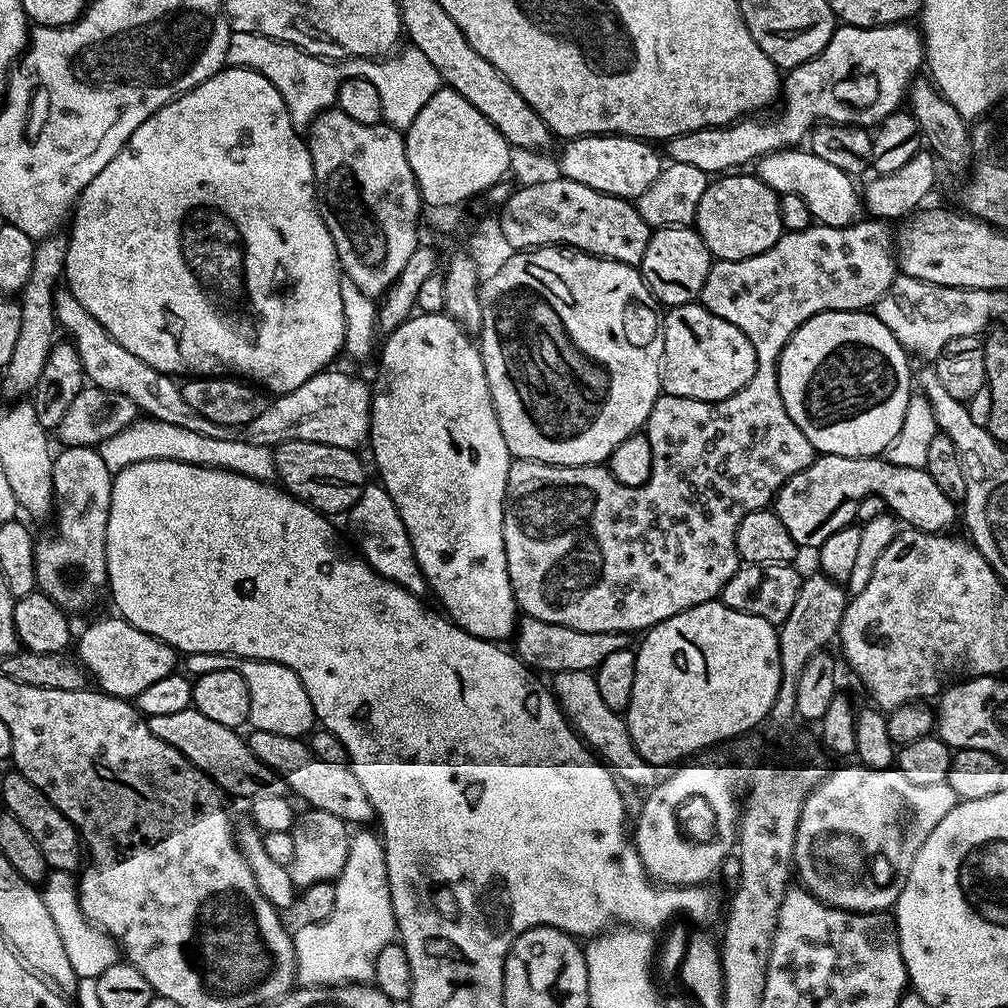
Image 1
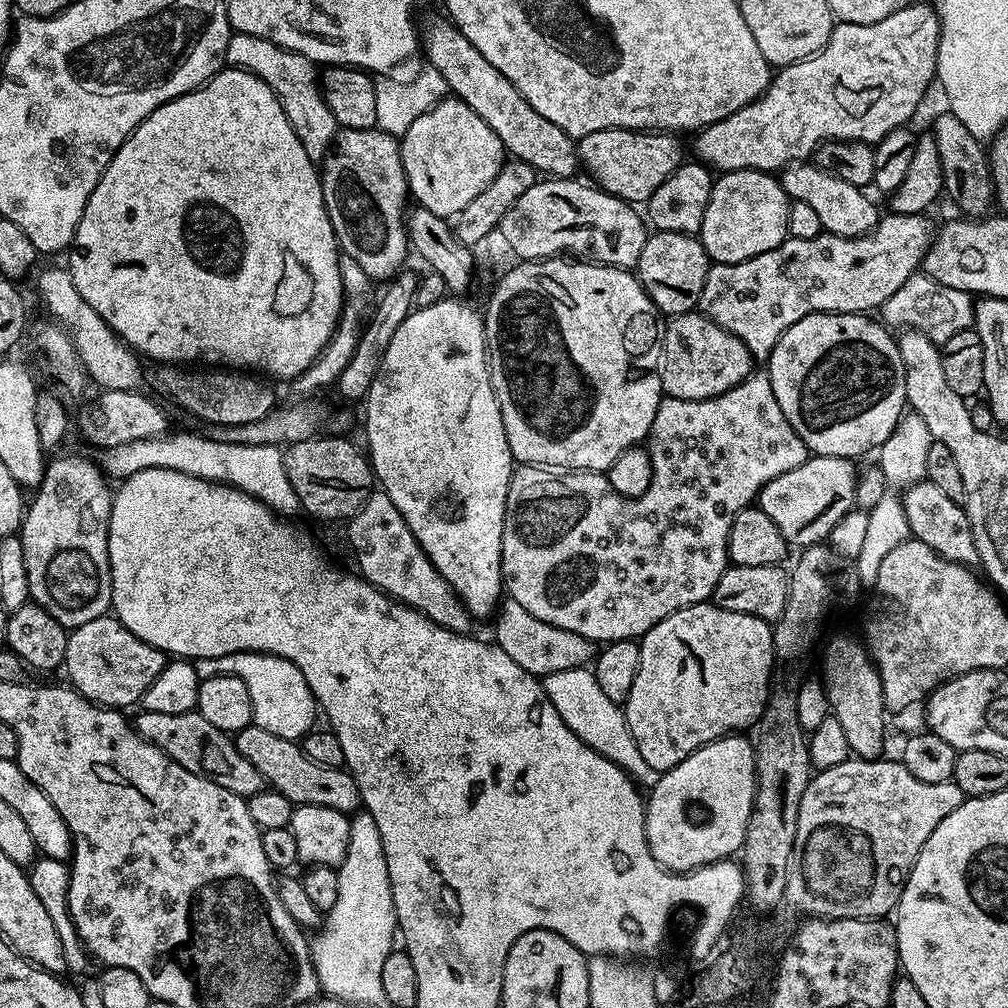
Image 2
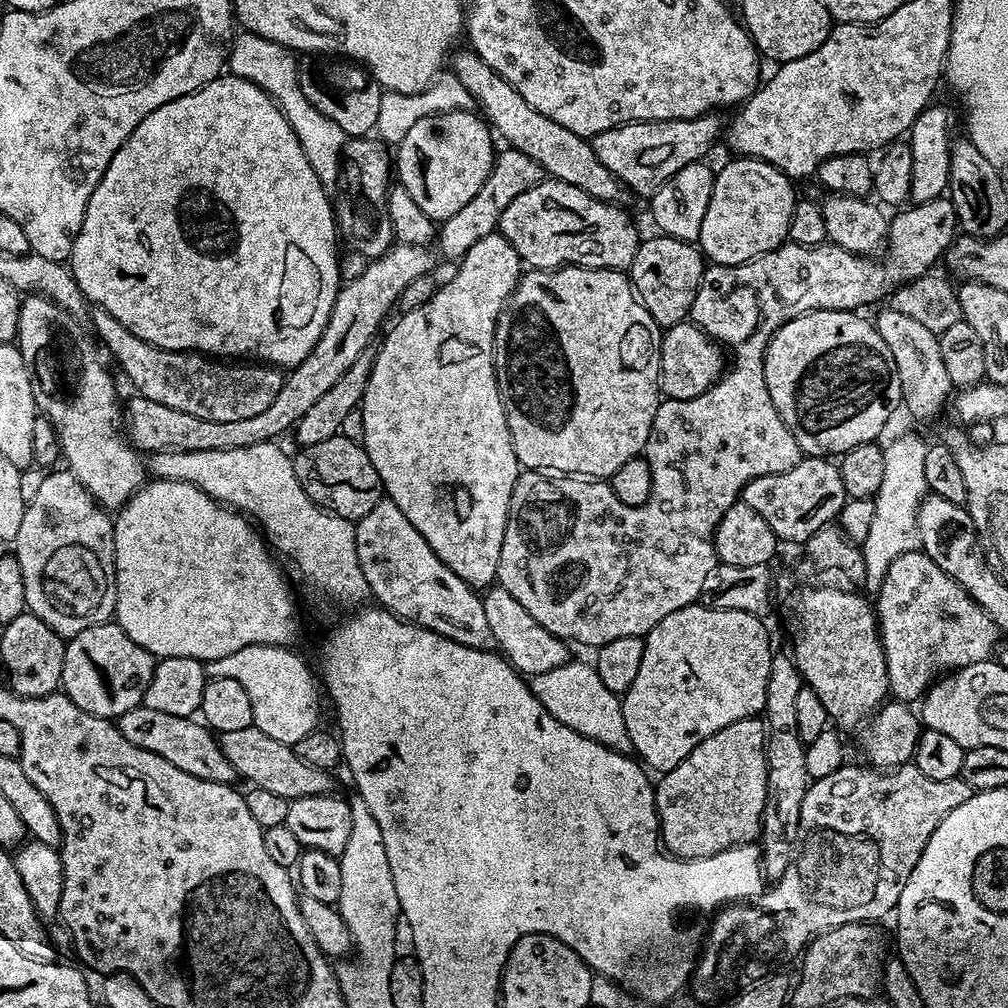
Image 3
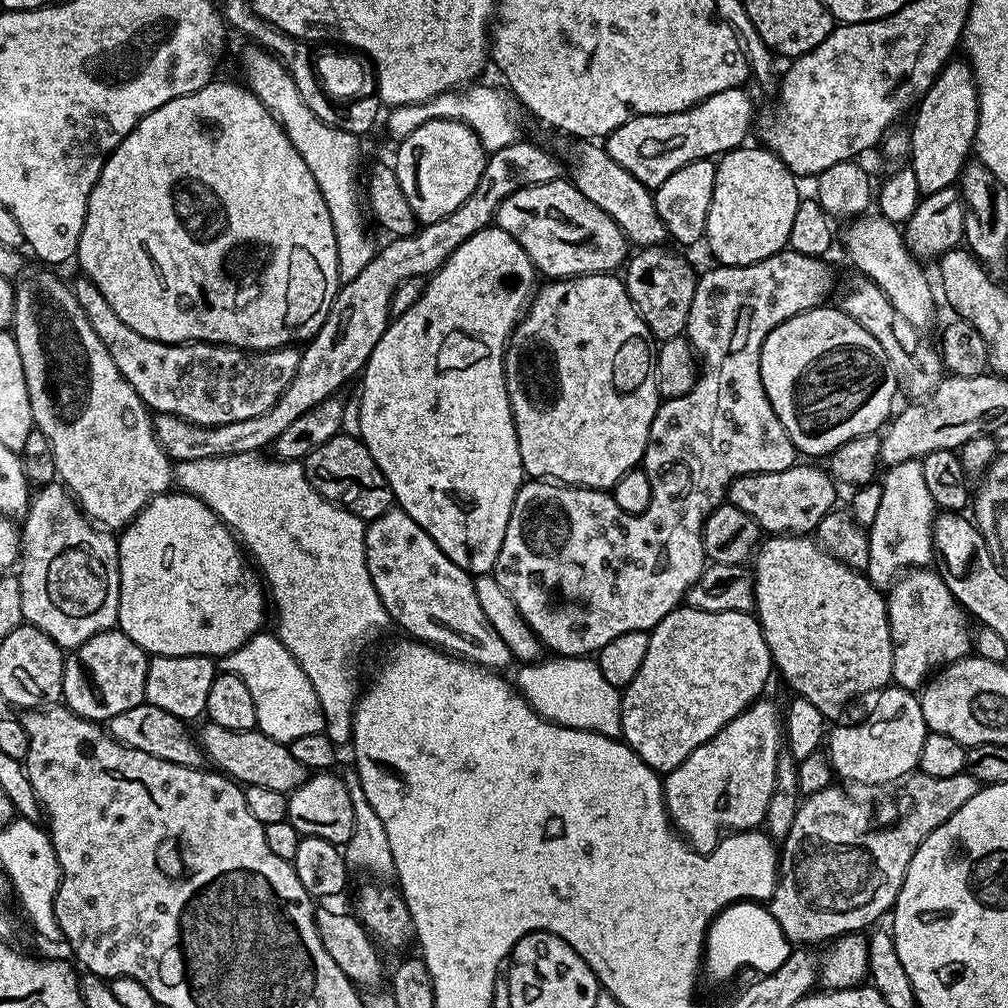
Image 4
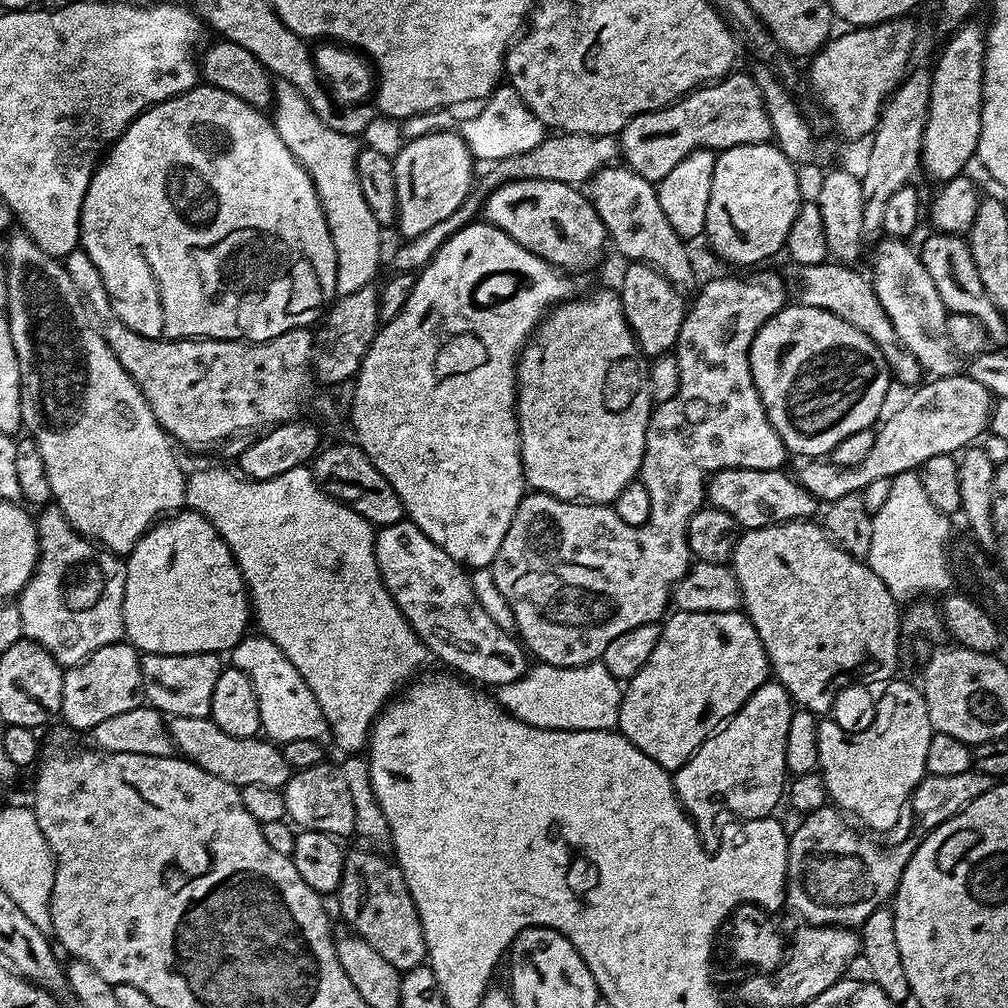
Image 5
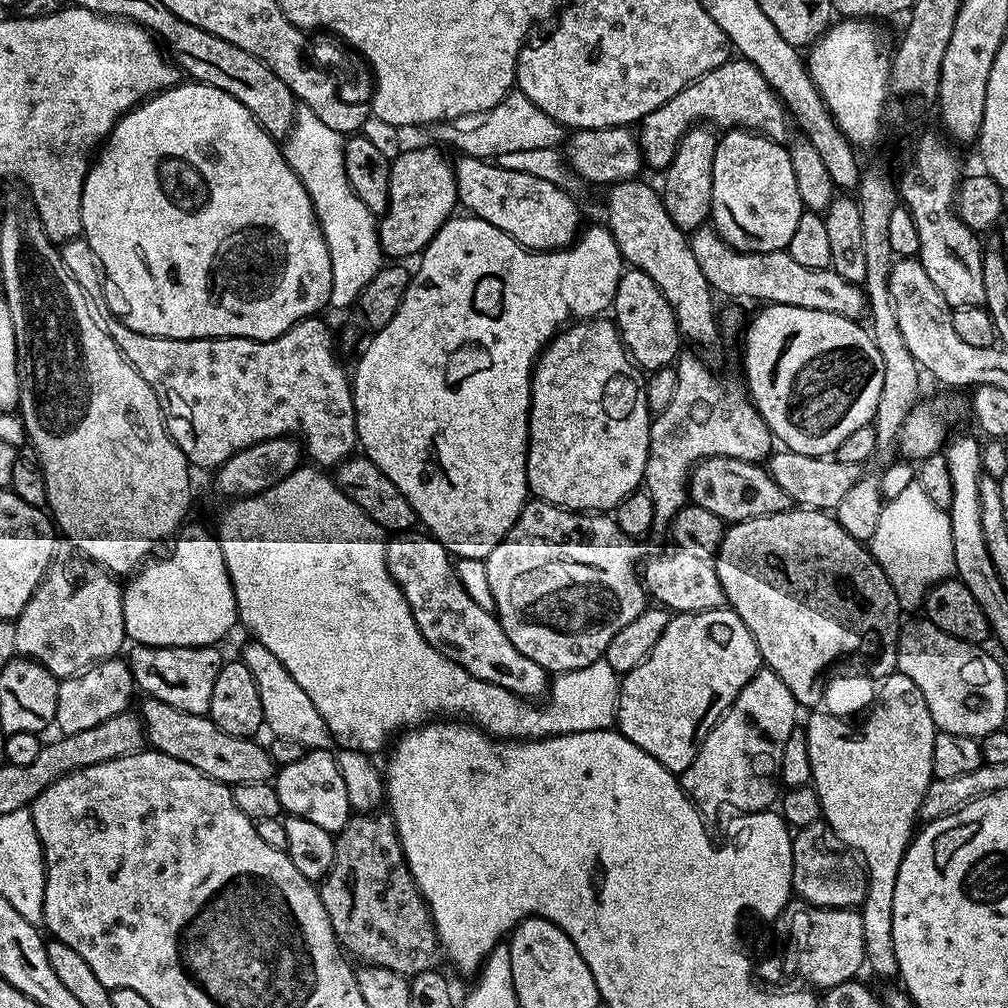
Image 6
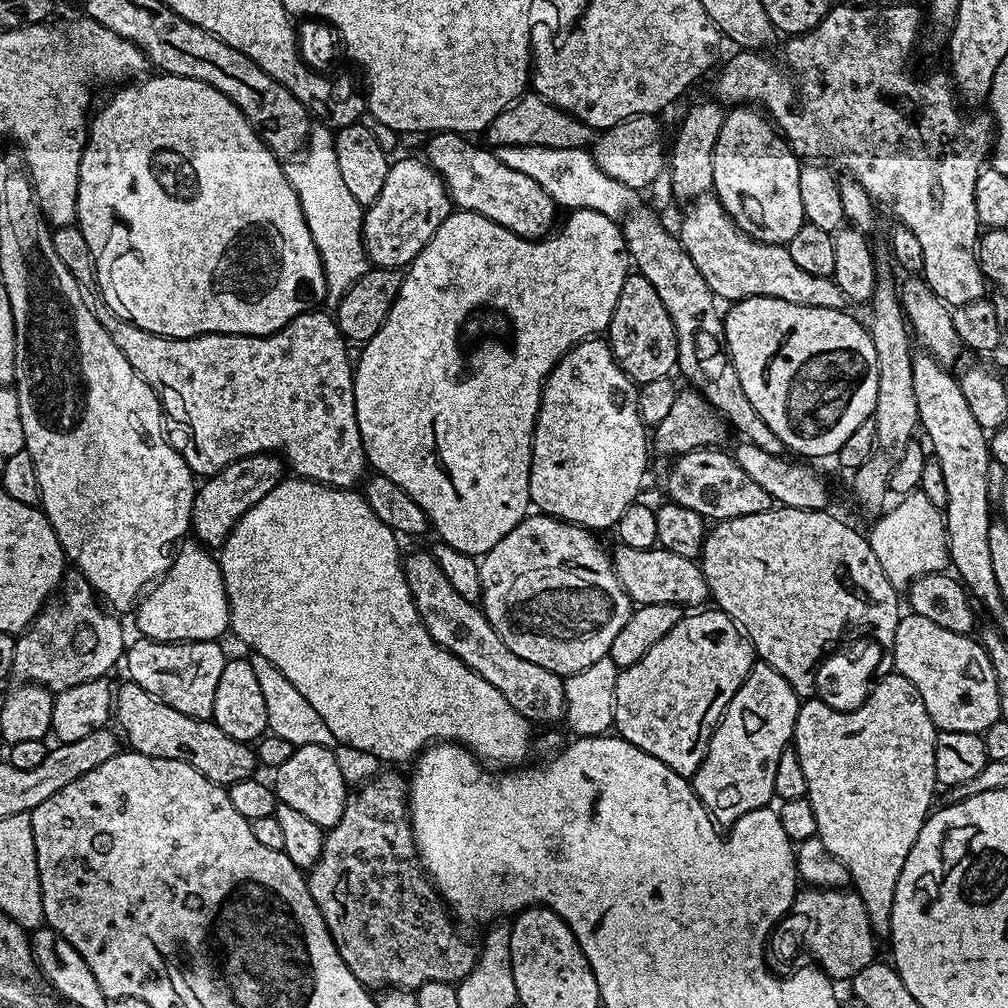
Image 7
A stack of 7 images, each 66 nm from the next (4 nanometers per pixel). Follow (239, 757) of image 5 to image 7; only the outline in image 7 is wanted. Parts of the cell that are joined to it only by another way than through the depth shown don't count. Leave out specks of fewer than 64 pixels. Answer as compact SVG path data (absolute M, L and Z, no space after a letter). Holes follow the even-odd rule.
M131 678L125 679L125 684L115 689L114 724L123 743L125 740L128 743L125 745L131 751L154 758L181 760L194 766L198 774L210 778L210 782L215 784L227 786L242 782L249 779L255 773L252 771L258 768L255 751L249 745L230 738L230 734L225 734L223 730L218 730L211 719L199 720L187 716L182 714L182 710L174 710L174 706L166 706L166 702L155 700Z

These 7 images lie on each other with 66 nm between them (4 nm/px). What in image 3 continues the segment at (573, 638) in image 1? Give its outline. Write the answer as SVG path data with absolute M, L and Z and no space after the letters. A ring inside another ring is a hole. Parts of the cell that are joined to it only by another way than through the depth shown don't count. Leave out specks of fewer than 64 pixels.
M492 586L483 593L482 599L493 645L498 649L499 655L503 656L521 676L531 678L538 674L546 674L546 670L558 670L558 666L569 663L569 641L558 638L550 634L550 630L538 626L538 622L534 622L534 618L526 614L522 602L518 602L518 598L510 594L510 590Z

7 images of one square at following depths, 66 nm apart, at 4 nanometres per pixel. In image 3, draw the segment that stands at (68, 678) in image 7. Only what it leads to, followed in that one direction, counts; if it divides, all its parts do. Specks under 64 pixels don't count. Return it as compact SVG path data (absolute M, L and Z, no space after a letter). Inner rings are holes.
M52 470L31 490L30 499L19 524L14 541L14 555L22 566L22 582L26 582L27 611L34 613L59 636L71 638L90 626L109 623L116 614L116 551L114 550L114 520L97 504L86 486L67 470Z

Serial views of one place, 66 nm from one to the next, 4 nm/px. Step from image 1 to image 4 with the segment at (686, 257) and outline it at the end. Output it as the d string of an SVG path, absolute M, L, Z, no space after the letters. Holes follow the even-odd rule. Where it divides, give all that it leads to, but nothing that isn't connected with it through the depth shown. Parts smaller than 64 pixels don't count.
M660 246L640 248L637 256L633 255L627 261L622 272L632 305L648 323L653 337L660 342L673 340L685 331L690 314L690 302L694 302L694 290L698 279L697 273L692 273L691 266L682 257L675 256L672 252L663 252L664 250Z

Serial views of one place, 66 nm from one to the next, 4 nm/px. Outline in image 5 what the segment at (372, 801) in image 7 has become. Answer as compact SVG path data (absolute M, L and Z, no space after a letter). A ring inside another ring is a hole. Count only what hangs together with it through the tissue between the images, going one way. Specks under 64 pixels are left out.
M368 848L349 851L344 857L342 880L334 893L334 899L340 907L341 918L352 927L349 929L370 942L370 946L374 946L374 950L378 950L378 954L390 962L390 966L407 970L425 963L422 922L395 859L388 857L387 860Z

